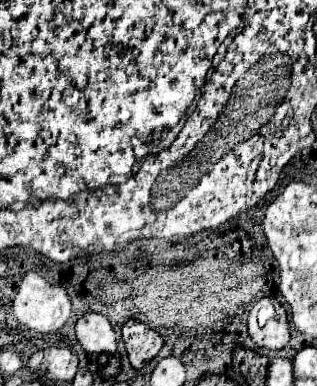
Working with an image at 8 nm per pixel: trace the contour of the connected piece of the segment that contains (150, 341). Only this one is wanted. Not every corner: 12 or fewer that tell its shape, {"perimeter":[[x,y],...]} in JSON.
{"perimeter":[[129,319],[123,341],[129,361],[141,369],[165,343],[145,323]]}

